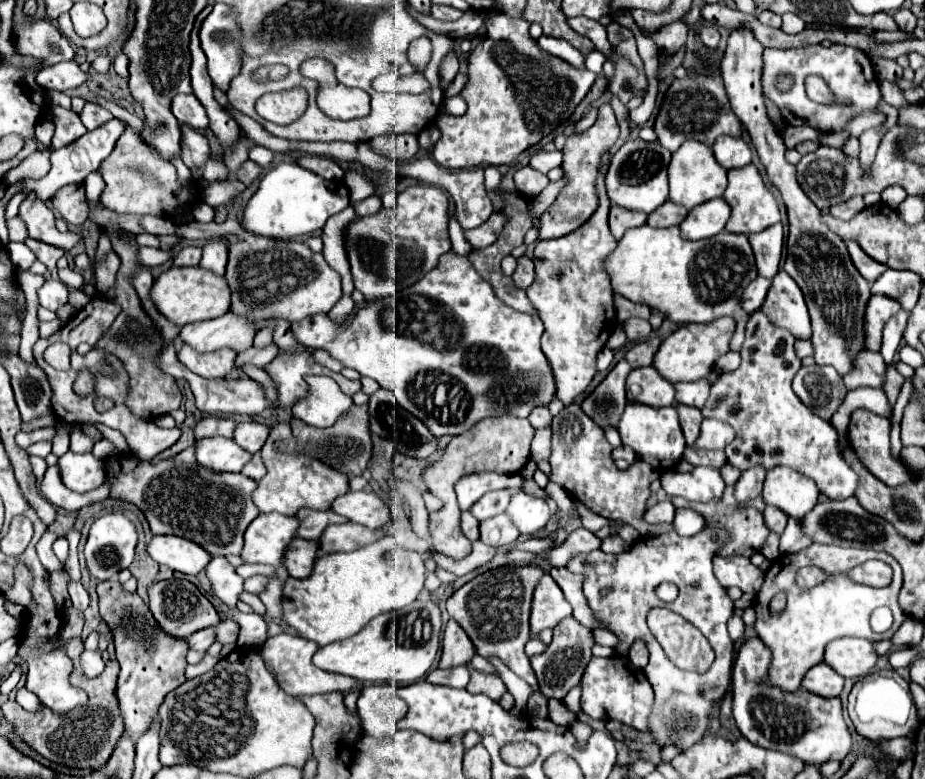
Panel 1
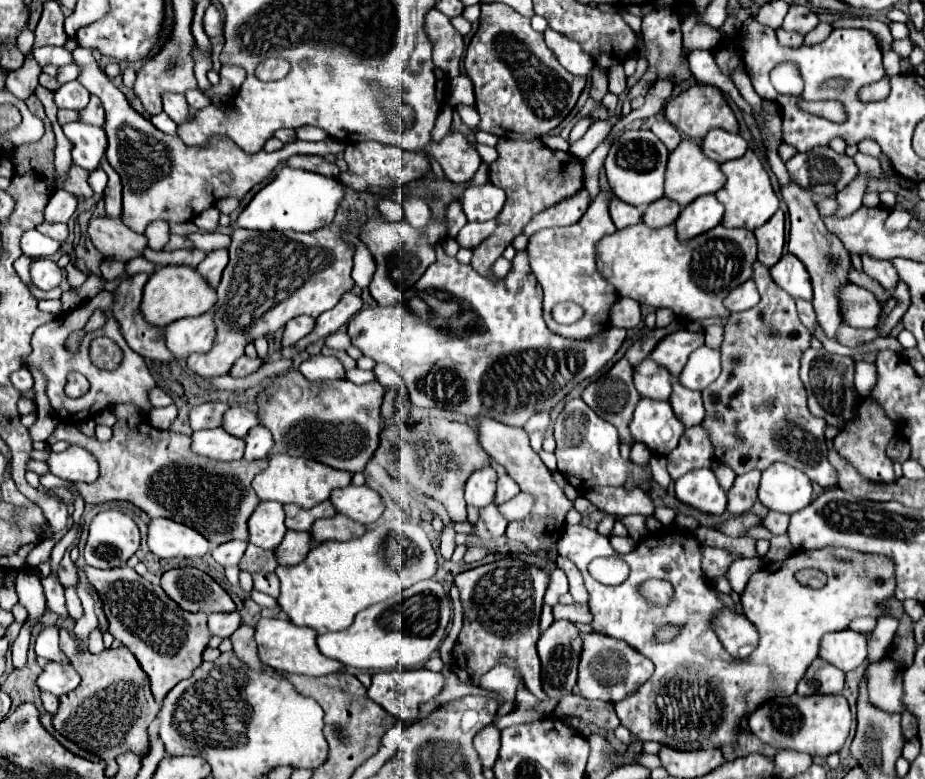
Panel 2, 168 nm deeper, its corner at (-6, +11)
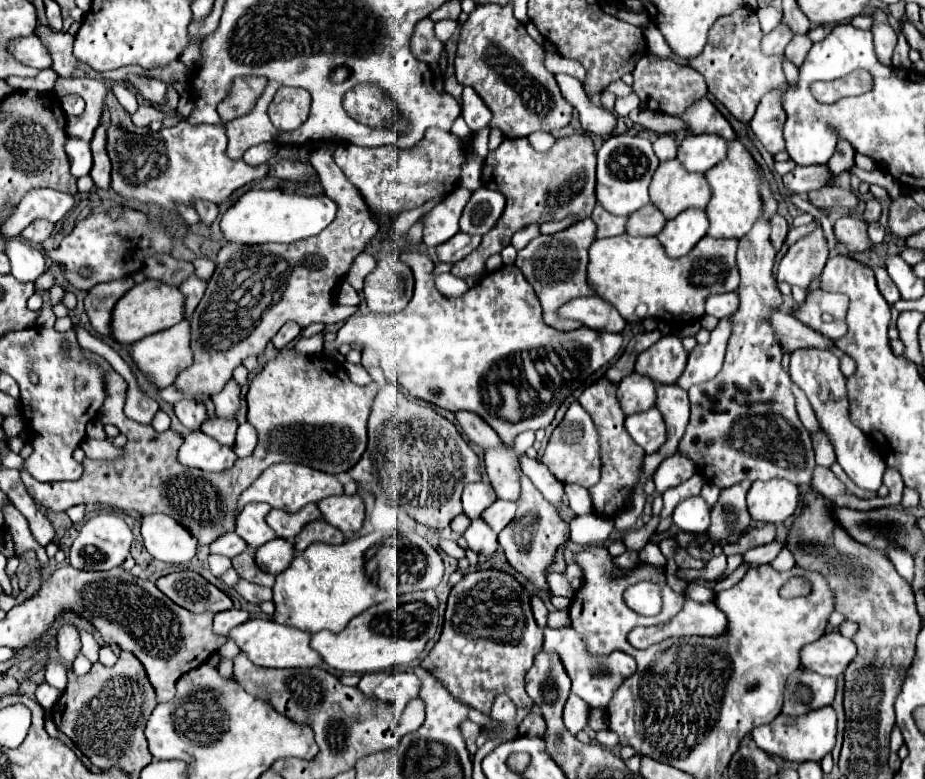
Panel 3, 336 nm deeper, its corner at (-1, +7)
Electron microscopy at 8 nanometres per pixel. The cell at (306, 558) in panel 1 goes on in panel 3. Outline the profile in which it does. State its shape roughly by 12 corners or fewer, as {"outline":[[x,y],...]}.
{"outline":[[283,538],[255,552],[257,566],[267,574],[283,572],[293,560],[293,544]]}

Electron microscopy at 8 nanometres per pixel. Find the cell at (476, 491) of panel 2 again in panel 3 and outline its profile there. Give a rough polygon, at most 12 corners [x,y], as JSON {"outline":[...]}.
{"outline":[[485,482],[467,484],[463,512],[475,520],[497,500]]}

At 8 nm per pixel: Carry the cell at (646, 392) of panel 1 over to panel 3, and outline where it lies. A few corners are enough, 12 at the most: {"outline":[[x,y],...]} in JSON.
{"outline":[[633,372],[617,386],[629,416],[655,406],[655,384]]}

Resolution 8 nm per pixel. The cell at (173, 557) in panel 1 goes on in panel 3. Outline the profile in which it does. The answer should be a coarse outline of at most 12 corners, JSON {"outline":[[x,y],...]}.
{"outline":[[167,514],[143,516],[147,552],[185,564],[197,540]]}

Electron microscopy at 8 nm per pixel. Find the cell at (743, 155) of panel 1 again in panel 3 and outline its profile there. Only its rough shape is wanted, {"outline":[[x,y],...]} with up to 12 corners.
{"outline":[[689,134],[677,148],[683,168],[707,172],[727,156],[717,134]]}

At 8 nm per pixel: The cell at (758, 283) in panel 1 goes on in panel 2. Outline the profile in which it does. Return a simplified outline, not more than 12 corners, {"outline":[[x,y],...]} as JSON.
{"outline":[[756,282],[734,288],[724,300],[732,312],[748,310],[760,302]]}

